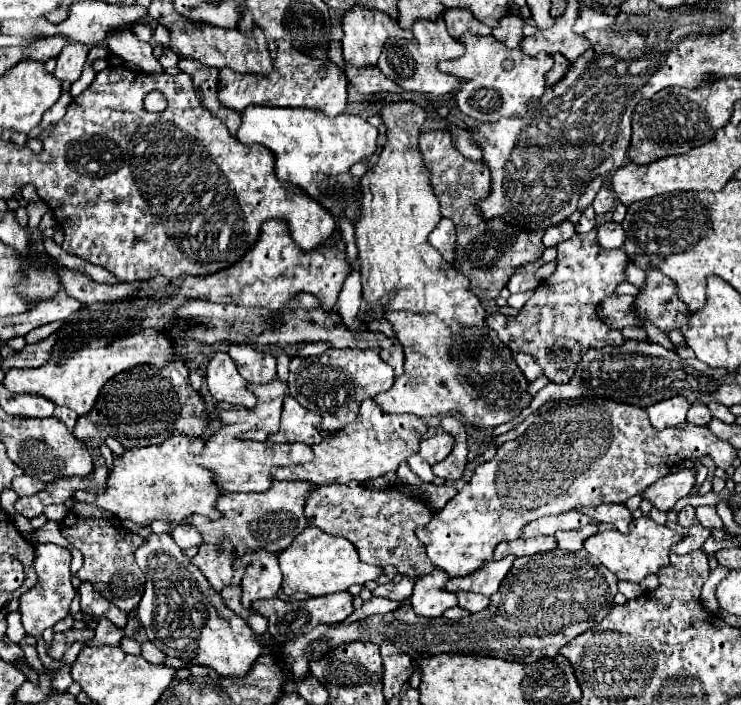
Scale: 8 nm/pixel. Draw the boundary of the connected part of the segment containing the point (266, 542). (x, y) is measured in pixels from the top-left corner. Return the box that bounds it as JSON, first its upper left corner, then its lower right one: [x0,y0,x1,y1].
[181,481,311,557]

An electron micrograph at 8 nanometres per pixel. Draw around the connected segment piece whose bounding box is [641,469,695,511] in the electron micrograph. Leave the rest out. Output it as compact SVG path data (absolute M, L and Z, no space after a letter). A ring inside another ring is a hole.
M685 469L679 473L669 473L647 487L647 491L641 495L643 499L651 501L651 505L659 511L671 511L673 505L689 495L689 491L695 487L695 471Z

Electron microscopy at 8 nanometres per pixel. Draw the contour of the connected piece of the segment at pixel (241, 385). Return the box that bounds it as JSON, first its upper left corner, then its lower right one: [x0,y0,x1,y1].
[205,351,257,407]

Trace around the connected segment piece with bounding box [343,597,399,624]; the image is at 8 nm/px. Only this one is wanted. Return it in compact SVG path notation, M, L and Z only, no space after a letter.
M371 597L367 603L363 603L361 609L357 609L353 615L350 615L344 624L355 623L355 621L363 621L371 615L377 615L377 613L389 613L389 611L395 611L399 607L397 601L389 601L389 599L383 599L383 597Z

